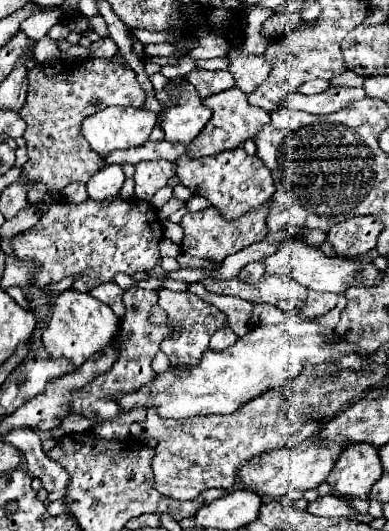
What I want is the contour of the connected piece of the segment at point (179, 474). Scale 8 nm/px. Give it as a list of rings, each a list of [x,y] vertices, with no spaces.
[[[282,389],[248,401],[248,405],[242,405],[242,409],[230,417],[214,415],[192,417],[186,421],[160,421],[154,413],[148,413],[146,435],[158,441],[156,455],[152,459],[154,489],[178,501],[194,499],[210,487],[230,489],[236,483],[238,469],[252,457],[302,443],[322,429],[322,423],[316,421],[300,421],[292,425],[282,417],[282,413],[278,413],[278,403],[282,403]]]

